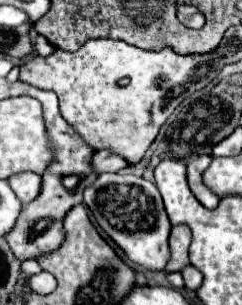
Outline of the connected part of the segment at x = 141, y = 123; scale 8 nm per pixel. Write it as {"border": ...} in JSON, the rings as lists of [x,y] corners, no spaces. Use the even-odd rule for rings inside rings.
{"border":[[[99,38],[85,42],[77,52],[55,50],[49,56],[27,60],[19,80],[41,90],[53,90],[59,98],[61,116],[91,150],[111,150],[129,164],[137,164],[165,118],[217,74],[207,72],[207,60],[199,60],[197,54],[181,56],[171,48],[149,52],[121,40]],[[121,78],[129,78],[129,84],[117,86]]]}

